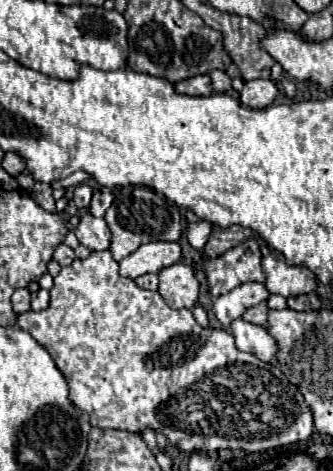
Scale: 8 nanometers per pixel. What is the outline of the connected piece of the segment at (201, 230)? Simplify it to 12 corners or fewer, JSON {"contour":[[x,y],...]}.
{"contour":[[199,220],[187,226],[187,240],[195,250],[205,246],[211,224]]}

